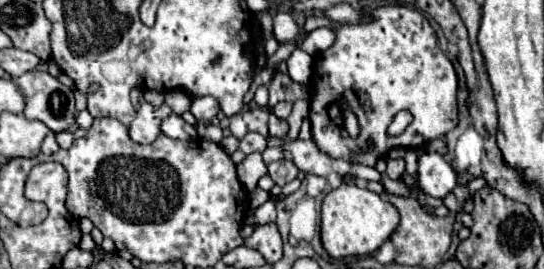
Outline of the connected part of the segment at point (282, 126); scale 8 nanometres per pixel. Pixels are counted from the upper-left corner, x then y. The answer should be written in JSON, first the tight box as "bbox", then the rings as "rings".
{"bbox":[269,113,289,137],"rings":[[[271,113],[269,115],[269,135],[273,135],[273,137],[285,137],[287,131],[289,131],[287,121],[285,119],[279,119],[279,117],[275,117]]]}

